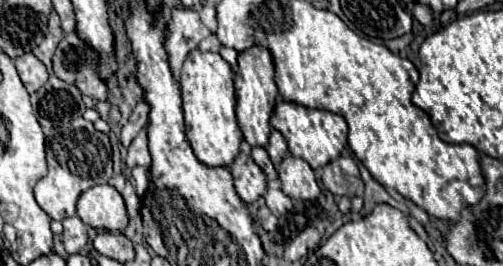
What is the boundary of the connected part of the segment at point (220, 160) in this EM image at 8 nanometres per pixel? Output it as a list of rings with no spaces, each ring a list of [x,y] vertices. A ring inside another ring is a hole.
[[[191,51],[181,71],[181,99],[185,113],[185,135],[193,153],[207,167],[229,167],[239,153],[243,135],[235,121],[235,89],[233,71],[219,53]]]

